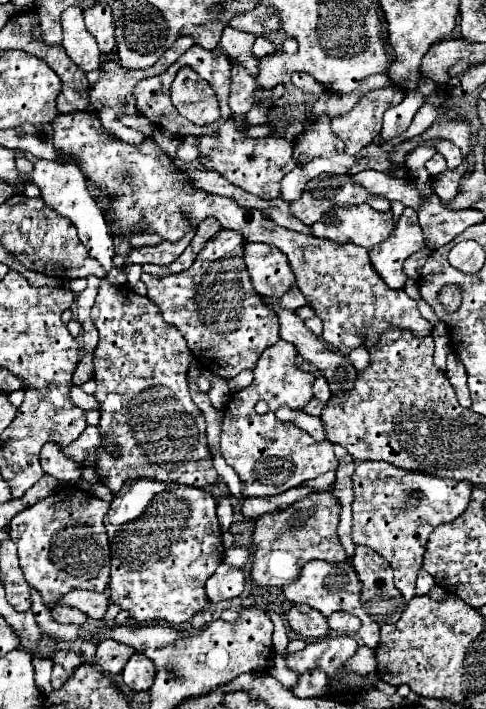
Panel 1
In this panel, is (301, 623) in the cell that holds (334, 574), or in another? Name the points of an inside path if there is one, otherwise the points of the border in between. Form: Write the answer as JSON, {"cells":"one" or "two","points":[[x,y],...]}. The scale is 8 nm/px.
{"cells":"two","points":[[289,605],[306,604],[309,605],[312,609],[316,609],[316,611],[323,613],[328,618]]}

